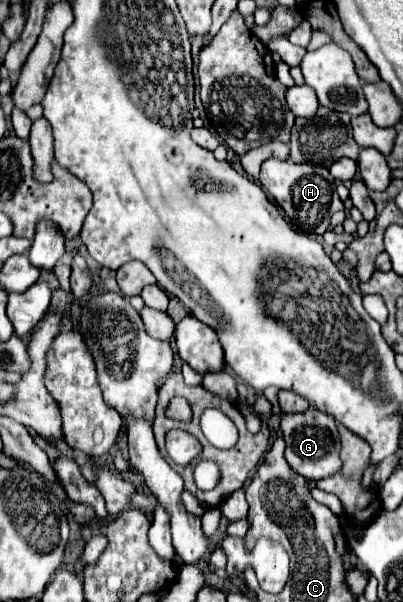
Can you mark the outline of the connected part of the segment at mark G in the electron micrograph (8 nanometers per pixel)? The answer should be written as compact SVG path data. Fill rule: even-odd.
M313 406L301 414L283 414L281 416L281 432L283 432L285 444L287 444L285 460L303 478L321 480L321 478L333 476L333 474L337 474L337 470L341 470L341 458L339 458L341 442L339 442L337 422L333 416L319 412Z

